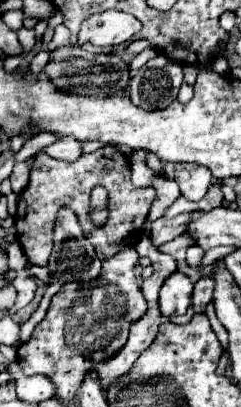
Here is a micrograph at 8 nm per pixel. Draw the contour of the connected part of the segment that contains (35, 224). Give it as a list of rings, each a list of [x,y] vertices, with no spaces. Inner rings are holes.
[[[104,145],[90,155],[82,155],[76,161],[60,161],[44,151],[36,153],[34,167],[30,171],[28,187],[18,195],[18,209],[16,209],[16,239],[22,245],[30,263],[44,267],[52,253],[52,225],[56,221],[56,213],[62,205],[68,205],[80,219],[82,231],[90,239],[96,249],[100,261],[110,259],[120,251],[122,245],[136,243],[150,211],[150,203],[156,199],[154,189],[134,187],[130,181],[130,165],[128,157],[116,145]],[[102,185],[108,191],[108,219],[104,225],[96,227],[90,219],[90,191]]]

